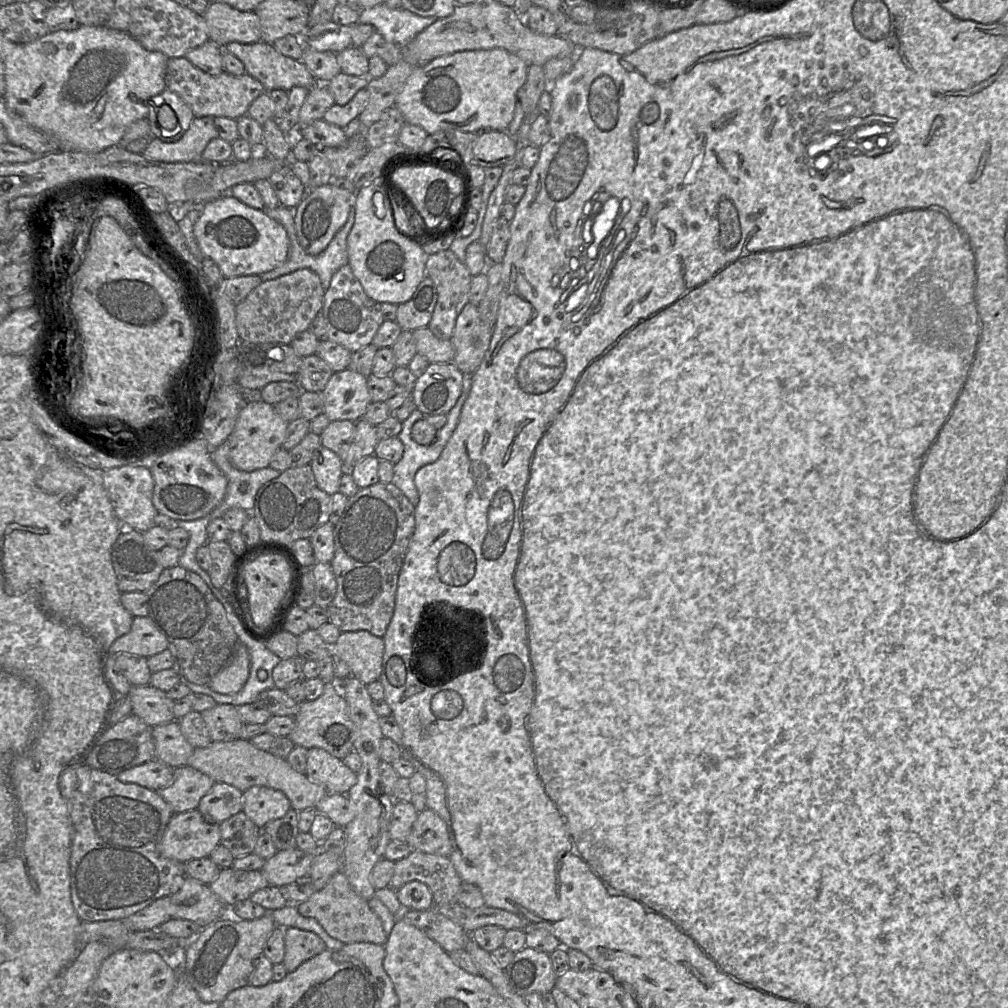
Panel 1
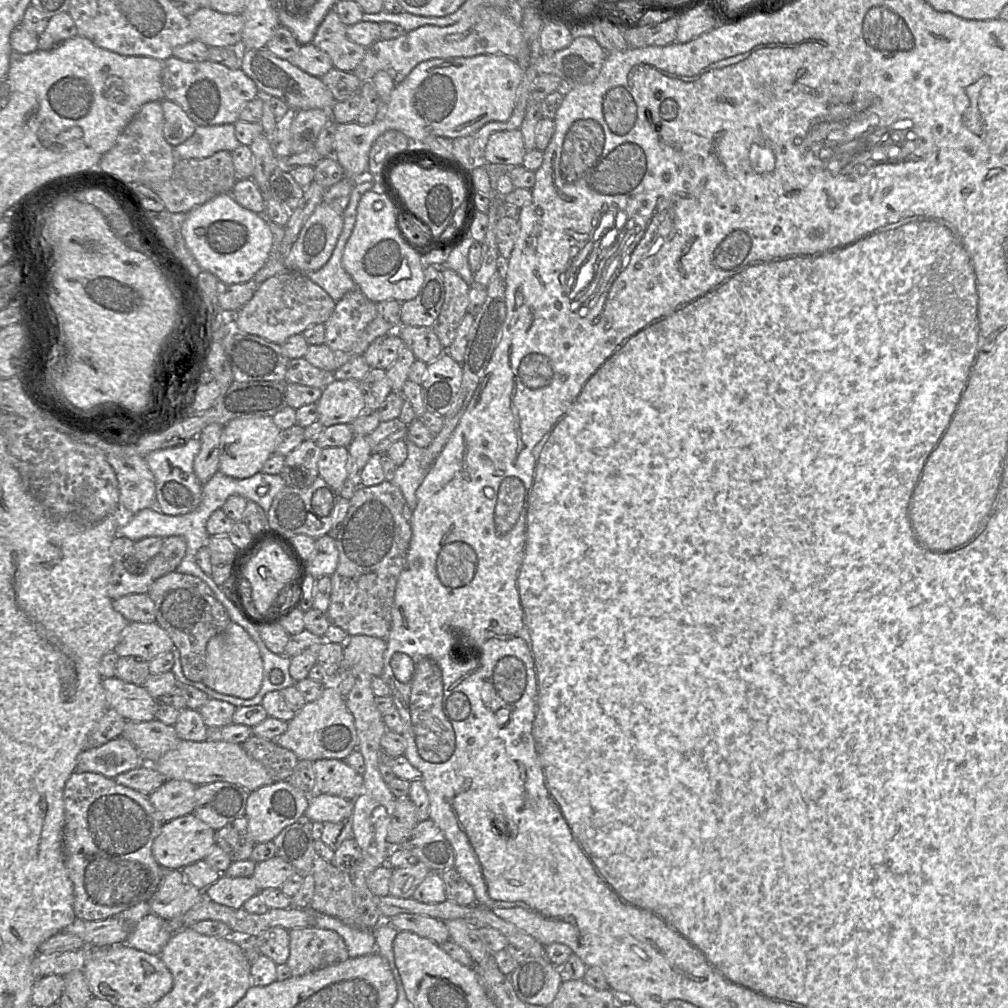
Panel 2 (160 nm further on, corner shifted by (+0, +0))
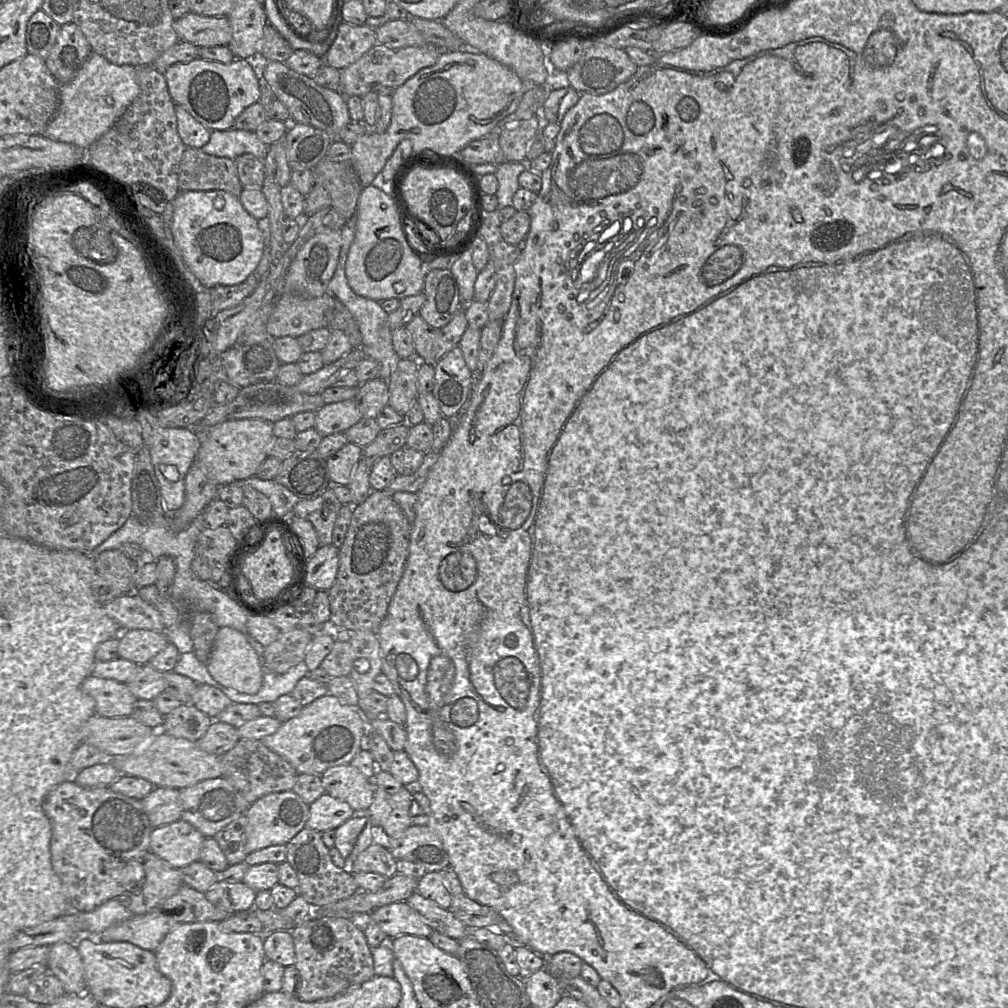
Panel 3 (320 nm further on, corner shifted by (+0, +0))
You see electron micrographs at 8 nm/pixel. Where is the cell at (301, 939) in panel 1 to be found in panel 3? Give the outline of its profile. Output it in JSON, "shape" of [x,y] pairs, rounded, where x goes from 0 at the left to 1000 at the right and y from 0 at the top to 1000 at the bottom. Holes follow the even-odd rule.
{"shape":[[[310,909],[289,924],[293,940],[293,956],[298,967],[295,991],[314,994],[330,991],[351,982],[372,969],[368,941],[358,917],[331,909]]]}

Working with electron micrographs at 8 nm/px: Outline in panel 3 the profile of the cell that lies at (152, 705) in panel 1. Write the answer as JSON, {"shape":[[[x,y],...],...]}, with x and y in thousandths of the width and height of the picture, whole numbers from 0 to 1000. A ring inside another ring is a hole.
{"shape":[[[93,670],[87,671],[80,683],[94,694],[95,708],[105,712],[130,710],[137,694],[125,679]]]}

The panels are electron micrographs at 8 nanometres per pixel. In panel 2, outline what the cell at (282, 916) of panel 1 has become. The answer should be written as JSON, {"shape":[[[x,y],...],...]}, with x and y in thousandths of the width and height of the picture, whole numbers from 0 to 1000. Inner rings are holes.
{"shape":[[[313,907],[312,919],[309,920],[330,923],[335,926],[340,931],[348,950],[374,944],[370,922],[348,920],[336,912],[322,907]]]}

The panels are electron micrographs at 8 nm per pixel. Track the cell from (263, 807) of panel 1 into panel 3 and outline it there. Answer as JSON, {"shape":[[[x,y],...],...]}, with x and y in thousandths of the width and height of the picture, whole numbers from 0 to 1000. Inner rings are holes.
{"shape":[[[290,784],[263,789],[250,798],[243,807],[243,844],[245,847],[272,838],[284,838],[295,826],[304,820],[307,799]]]}

